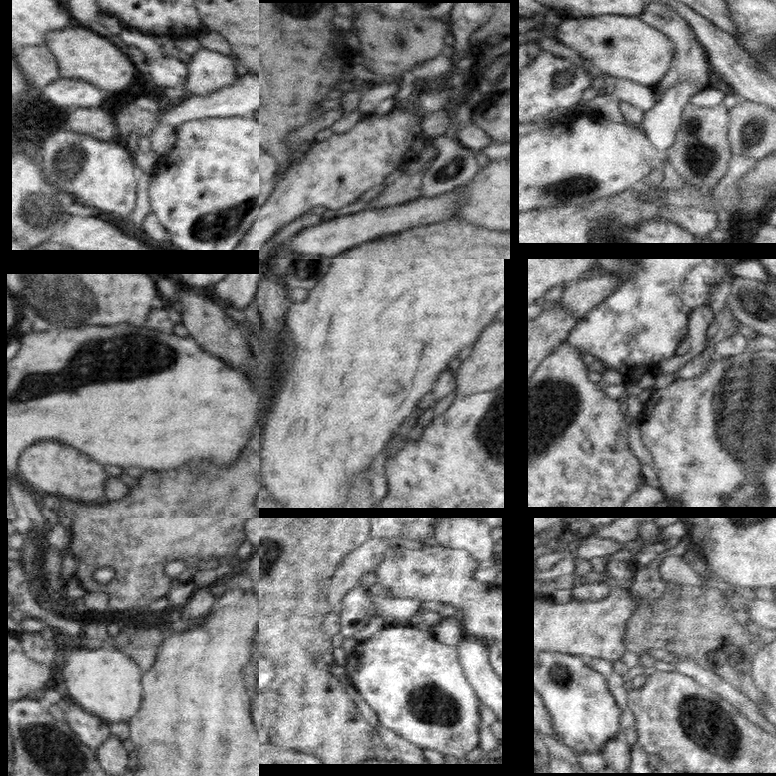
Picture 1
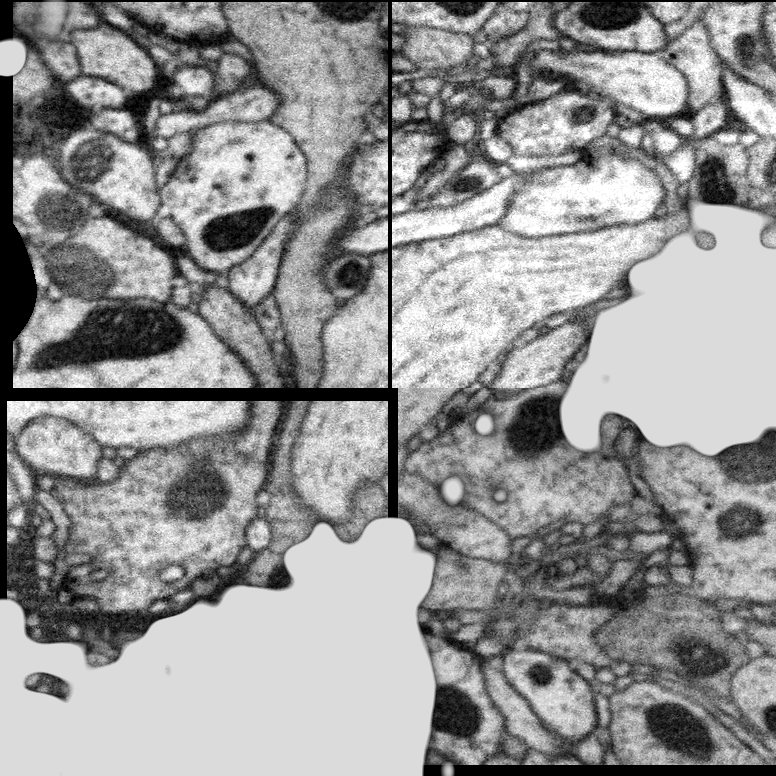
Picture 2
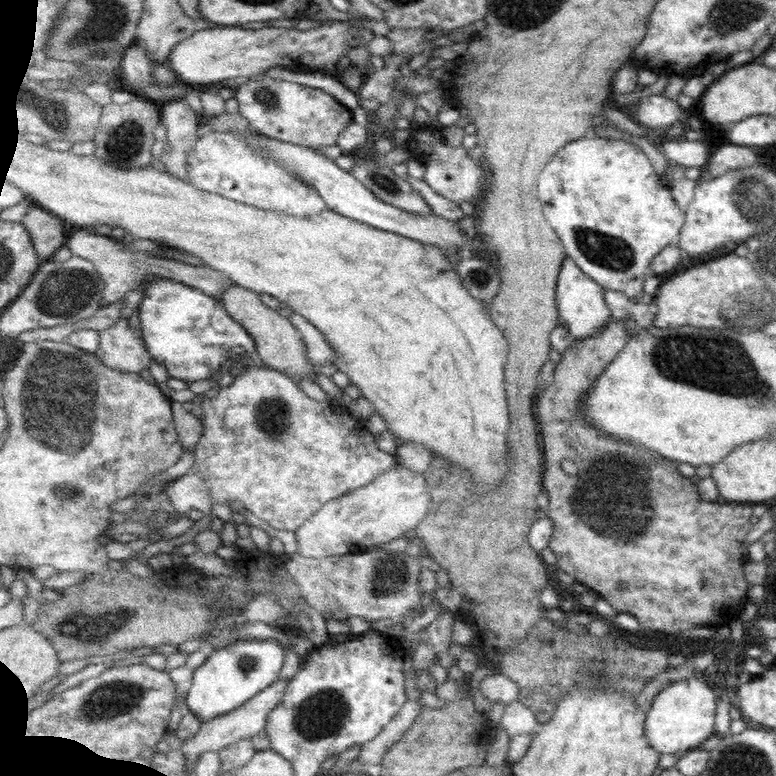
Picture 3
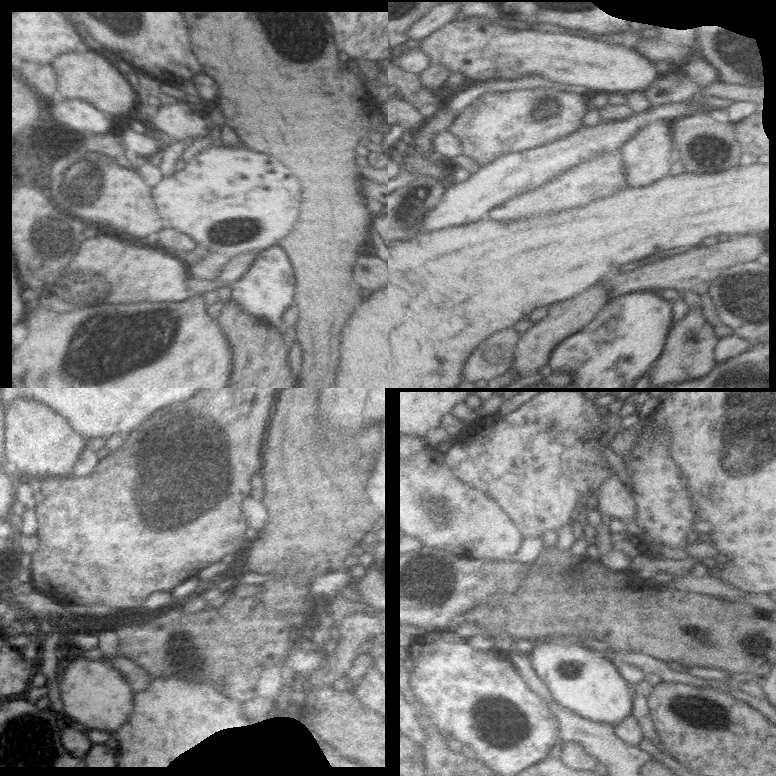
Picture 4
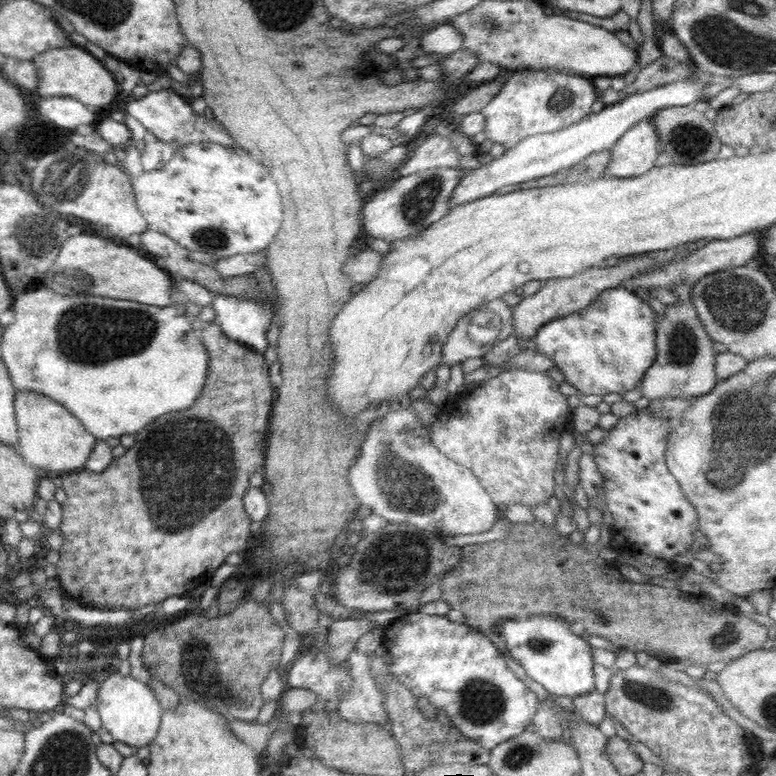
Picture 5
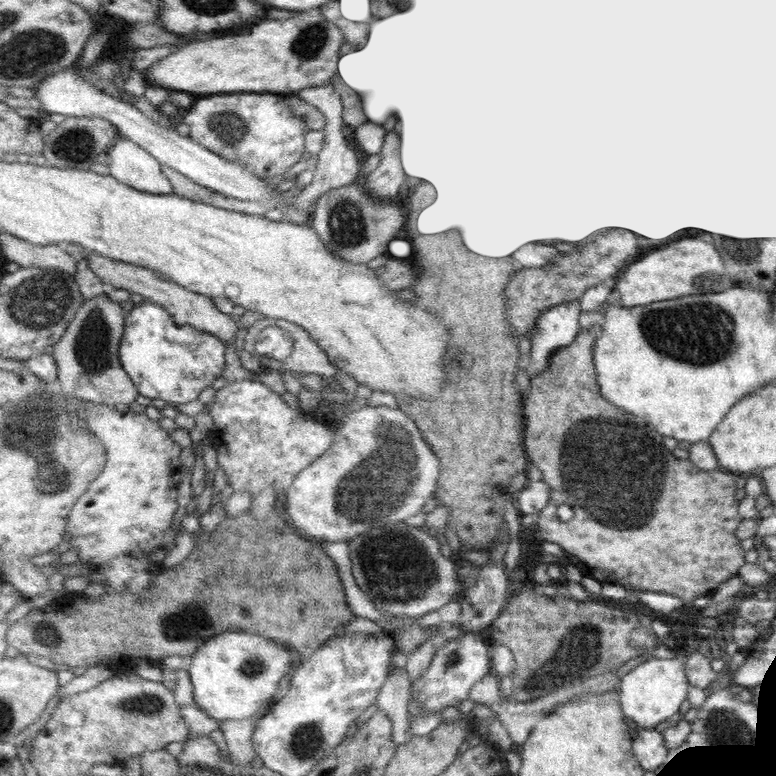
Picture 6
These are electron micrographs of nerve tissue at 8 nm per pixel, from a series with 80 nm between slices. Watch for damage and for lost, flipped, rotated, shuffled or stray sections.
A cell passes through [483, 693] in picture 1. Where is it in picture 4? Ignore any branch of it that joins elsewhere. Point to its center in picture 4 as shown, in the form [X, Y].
[622, 762]

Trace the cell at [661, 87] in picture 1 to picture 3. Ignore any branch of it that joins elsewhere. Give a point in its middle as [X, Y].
[163, 24]

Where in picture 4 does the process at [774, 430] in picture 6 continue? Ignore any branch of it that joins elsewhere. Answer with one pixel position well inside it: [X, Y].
[35, 441]

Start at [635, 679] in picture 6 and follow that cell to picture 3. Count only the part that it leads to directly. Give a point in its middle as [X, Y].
[681, 718]

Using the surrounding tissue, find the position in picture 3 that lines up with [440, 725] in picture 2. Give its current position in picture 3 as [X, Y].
[338, 729]

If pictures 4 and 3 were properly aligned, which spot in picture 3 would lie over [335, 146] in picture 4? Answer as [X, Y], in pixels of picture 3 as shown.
[492, 129]

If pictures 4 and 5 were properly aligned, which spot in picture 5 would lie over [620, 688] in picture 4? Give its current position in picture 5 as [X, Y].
[586, 671]

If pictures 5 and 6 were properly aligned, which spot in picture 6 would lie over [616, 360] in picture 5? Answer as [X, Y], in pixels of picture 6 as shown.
[151, 366]

